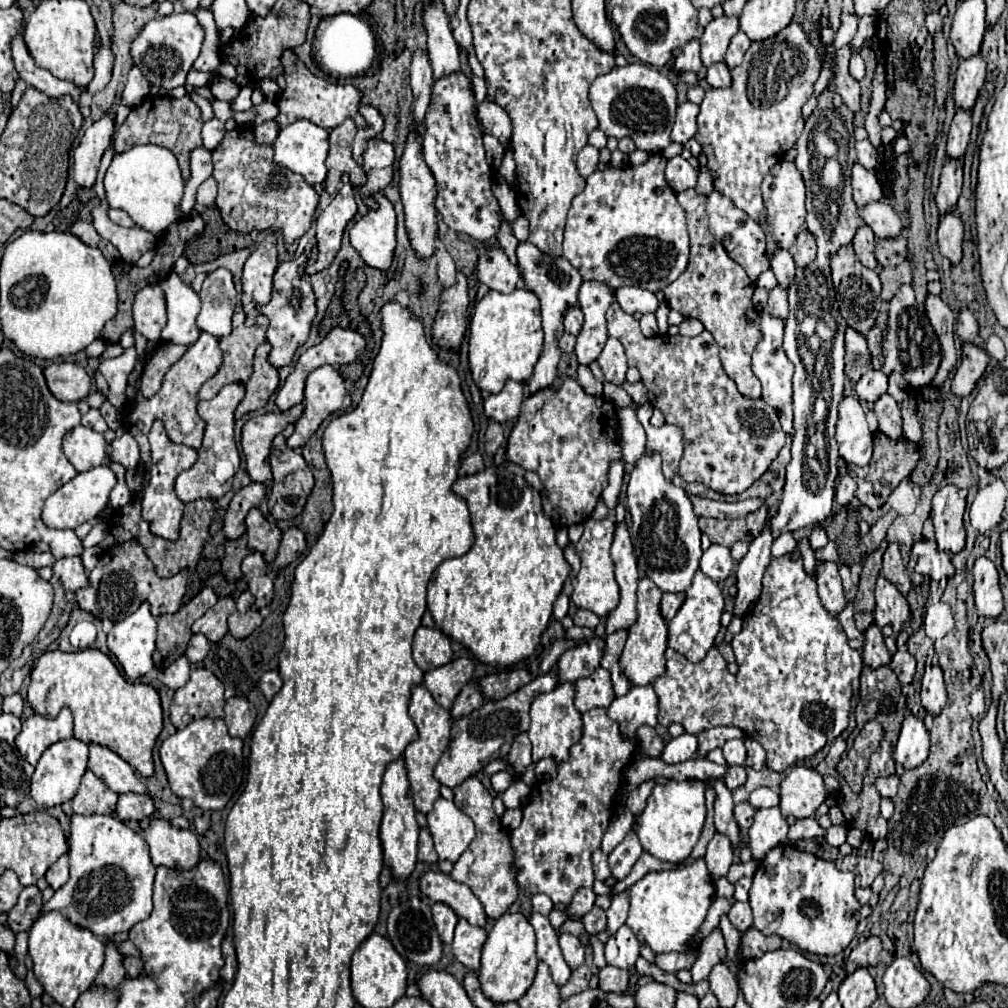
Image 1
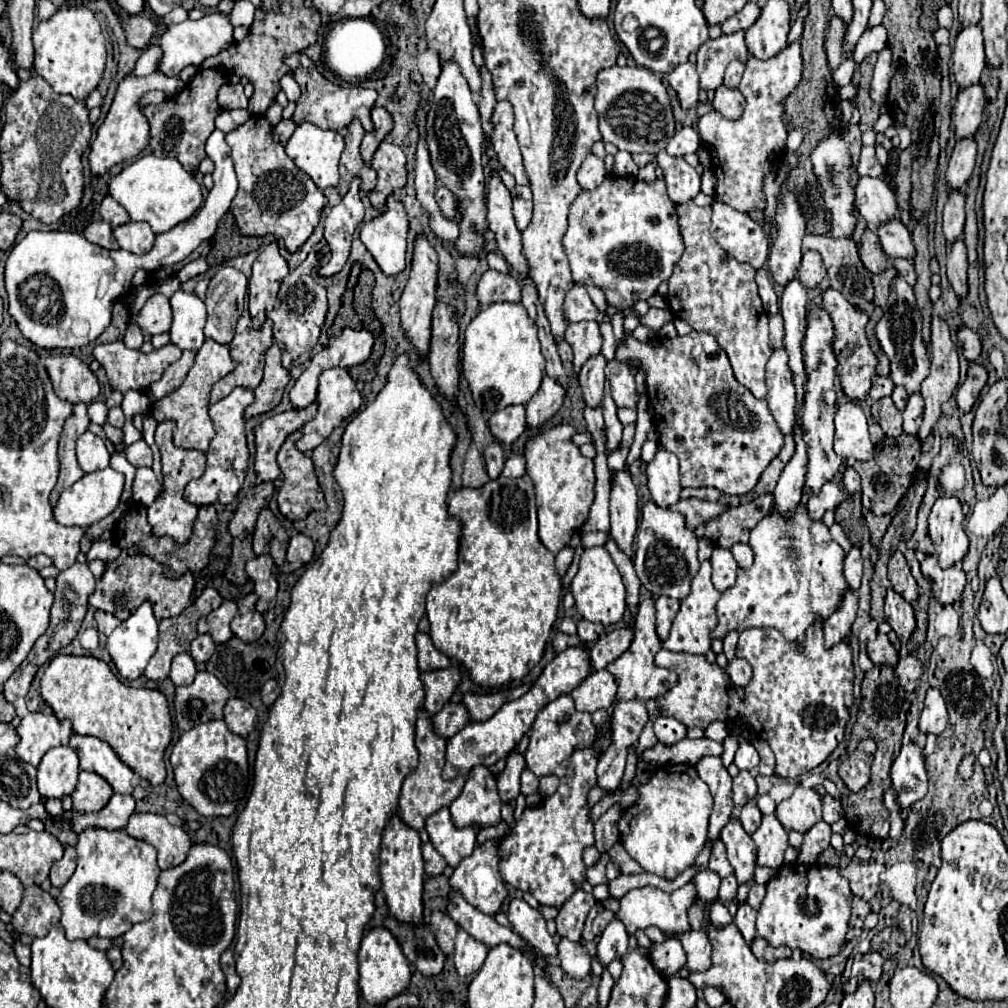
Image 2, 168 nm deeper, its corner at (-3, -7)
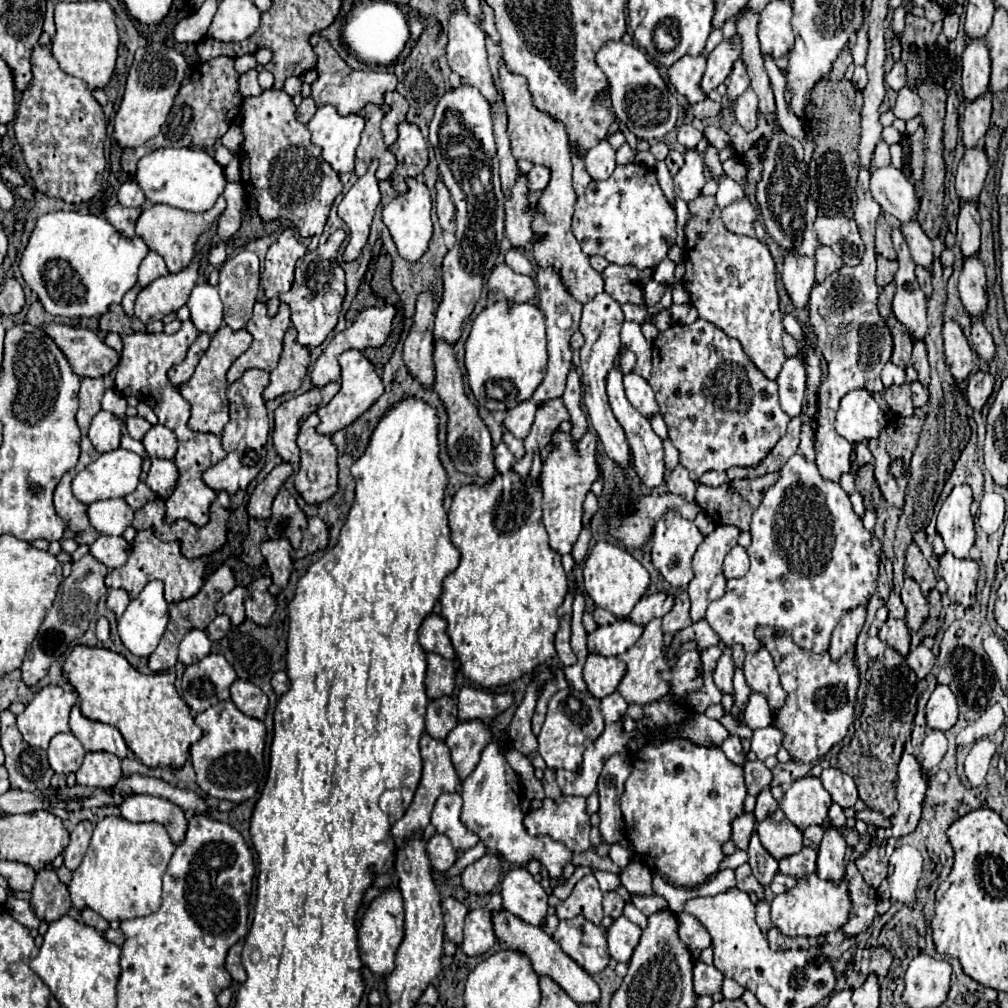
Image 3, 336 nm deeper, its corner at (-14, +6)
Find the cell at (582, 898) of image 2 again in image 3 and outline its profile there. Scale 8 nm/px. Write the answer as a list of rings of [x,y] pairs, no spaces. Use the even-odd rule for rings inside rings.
[[[594,874],[584,876],[576,882],[572,894],[556,908],[556,916],[560,920],[572,916],[584,916],[586,920],[600,926],[602,922],[602,892],[598,888],[598,880]]]

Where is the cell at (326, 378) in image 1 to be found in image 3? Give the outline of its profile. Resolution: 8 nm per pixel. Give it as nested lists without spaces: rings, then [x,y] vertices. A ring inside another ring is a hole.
[[[348,350],[344,352],[340,358],[340,368],[342,368],[342,374],[340,374],[340,392],[326,404],[326,406],[320,406],[318,408],[318,416],[320,416],[320,424],[316,428],[316,432],[320,434],[334,434],[342,428],[346,428],[348,424],[352,424],[360,414],[364,414],[384,392],[384,386],[382,386],[382,380],[378,378],[376,374],[376,368],[362,356],[360,350]]]

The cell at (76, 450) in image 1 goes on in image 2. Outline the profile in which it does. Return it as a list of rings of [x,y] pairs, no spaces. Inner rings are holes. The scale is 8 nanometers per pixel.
[[[91,431],[77,439],[77,461],[85,473],[105,469],[109,465],[109,453],[105,443]]]

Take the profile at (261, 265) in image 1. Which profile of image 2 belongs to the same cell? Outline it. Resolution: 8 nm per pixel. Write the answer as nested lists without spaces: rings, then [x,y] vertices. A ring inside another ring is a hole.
[[[269,243],[255,259],[253,275],[249,279],[249,313],[255,329],[263,327],[265,313],[273,307],[281,281],[287,273],[287,261],[279,255],[277,243]]]

